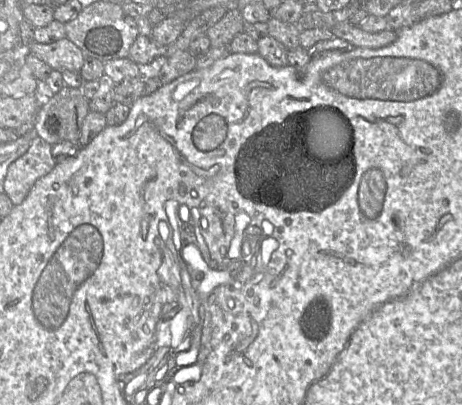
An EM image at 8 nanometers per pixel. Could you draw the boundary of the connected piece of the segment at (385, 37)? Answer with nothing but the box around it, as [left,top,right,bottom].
[330,22,397,48]

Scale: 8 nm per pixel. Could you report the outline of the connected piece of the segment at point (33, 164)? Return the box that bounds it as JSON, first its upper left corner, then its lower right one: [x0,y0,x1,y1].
[4,135,56,206]

